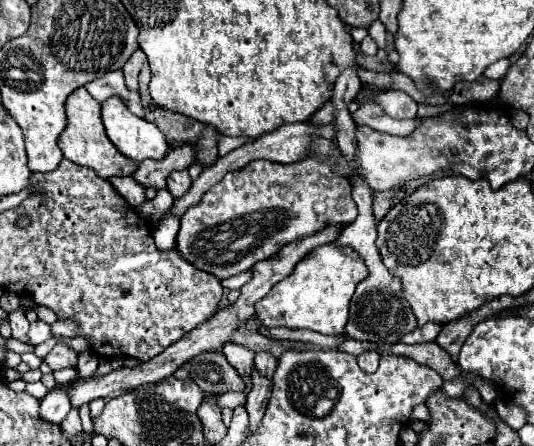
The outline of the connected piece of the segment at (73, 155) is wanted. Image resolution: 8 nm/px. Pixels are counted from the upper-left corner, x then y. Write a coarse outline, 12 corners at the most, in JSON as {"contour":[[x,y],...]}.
{"contour":[[85,87],[67,97],[65,159],[99,177],[137,171],[107,137]]}

